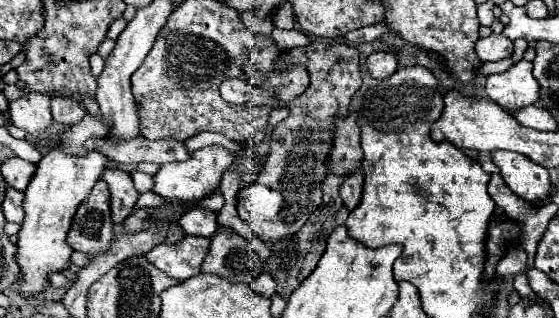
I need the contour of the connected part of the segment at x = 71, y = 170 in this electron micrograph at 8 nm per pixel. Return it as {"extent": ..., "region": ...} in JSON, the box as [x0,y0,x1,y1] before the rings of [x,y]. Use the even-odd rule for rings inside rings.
{"extent":[16,139,108,297],"region":[[[88,139],[84,145],[88,145],[86,155],[70,155],[64,151],[64,147],[50,149],[40,159],[30,185],[24,191],[26,217],[18,233],[16,261],[24,273],[24,285],[20,287],[20,293],[26,297],[36,297],[40,291],[44,291],[52,271],[62,271],[70,265],[70,253],[74,249],[66,243],[66,233],[72,215],[76,213],[76,207],[88,197],[88,191],[94,187],[94,183],[102,177],[108,163],[108,159],[96,149],[94,139]]]}

